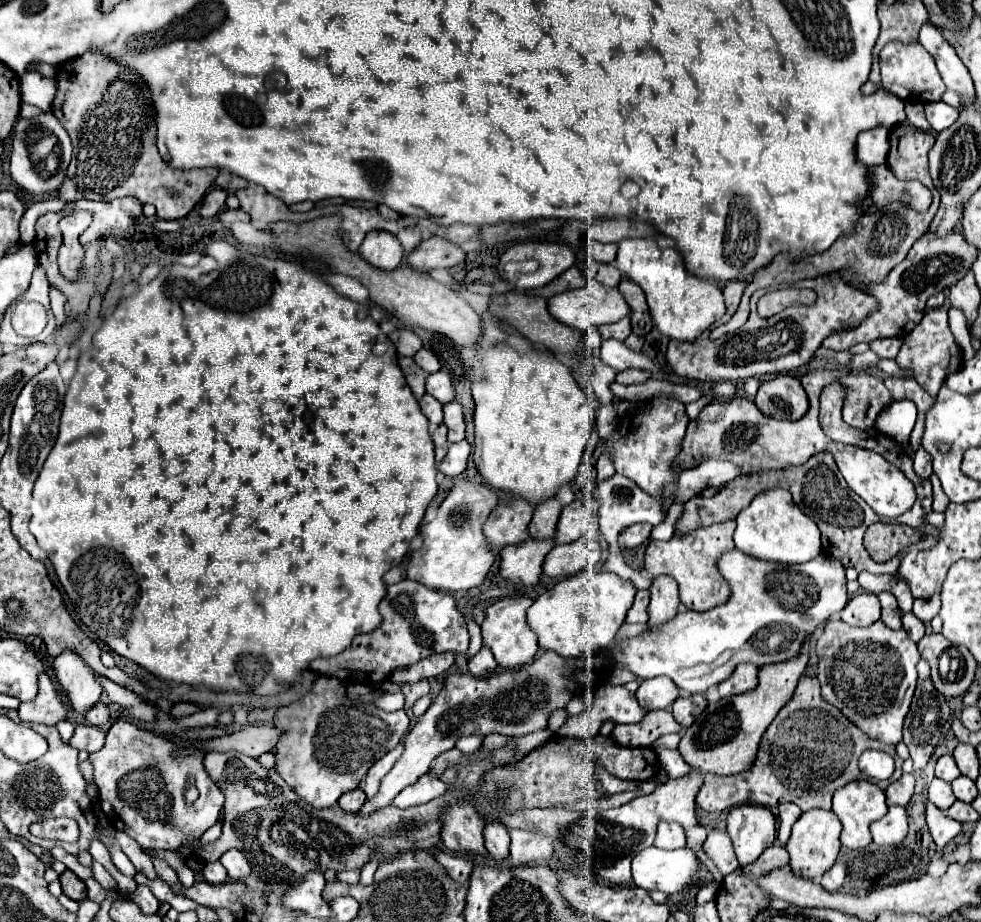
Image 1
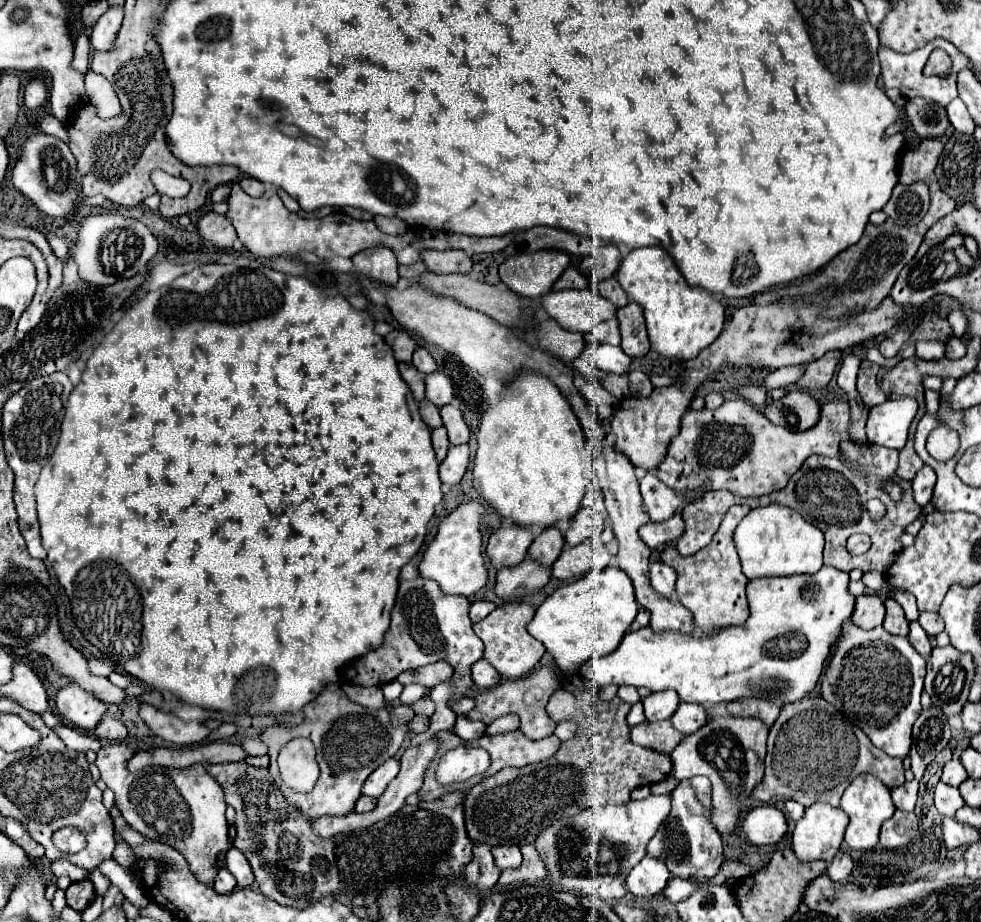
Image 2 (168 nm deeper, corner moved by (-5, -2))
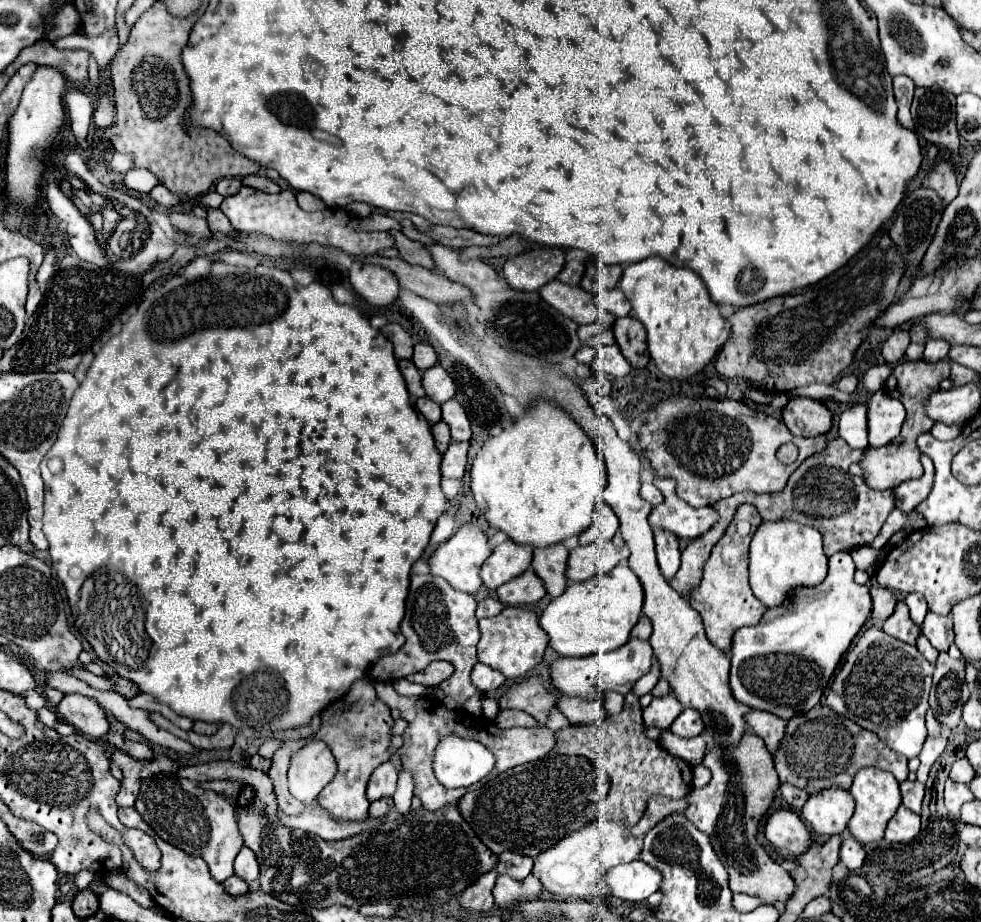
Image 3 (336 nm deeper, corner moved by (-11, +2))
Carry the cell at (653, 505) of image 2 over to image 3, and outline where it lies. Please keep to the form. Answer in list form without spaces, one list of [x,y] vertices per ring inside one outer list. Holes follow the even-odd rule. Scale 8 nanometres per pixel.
[[[641,482],[641,496],[645,502],[649,502],[651,506],[659,506],[663,502],[663,494],[659,492],[657,486],[653,486],[651,482]]]

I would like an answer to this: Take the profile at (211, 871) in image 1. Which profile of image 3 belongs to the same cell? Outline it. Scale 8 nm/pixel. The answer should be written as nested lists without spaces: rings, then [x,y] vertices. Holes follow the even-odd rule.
[[[231,876],[231,878],[227,878],[227,880],[223,882],[223,888],[225,888],[229,894],[233,894],[233,896],[241,896],[241,894],[249,892],[247,882],[241,880],[239,876]]]

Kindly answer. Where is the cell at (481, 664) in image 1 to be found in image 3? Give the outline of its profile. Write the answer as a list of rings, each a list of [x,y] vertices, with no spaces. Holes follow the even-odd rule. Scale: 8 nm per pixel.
[[[475,664],[471,672],[471,682],[481,692],[489,692],[489,690],[497,690],[505,682],[505,676],[493,668],[487,668],[485,664]]]

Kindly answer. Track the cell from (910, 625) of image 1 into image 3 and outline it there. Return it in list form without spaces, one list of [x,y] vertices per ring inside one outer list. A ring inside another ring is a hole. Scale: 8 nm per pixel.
[[[921,634],[919,636],[919,640],[917,640],[917,650],[931,662],[931,664],[935,664],[935,660],[937,660],[937,656],[939,656],[939,652],[929,644],[929,640]]]

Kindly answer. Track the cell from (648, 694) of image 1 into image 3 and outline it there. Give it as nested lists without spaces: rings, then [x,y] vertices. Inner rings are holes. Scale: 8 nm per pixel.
[[[671,692],[663,698],[653,698],[653,702],[643,710],[643,722],[647,728],[655,726],[667,730],[673,724],[673,720],[681,714],[681,710],[683,710],[681,702]]]

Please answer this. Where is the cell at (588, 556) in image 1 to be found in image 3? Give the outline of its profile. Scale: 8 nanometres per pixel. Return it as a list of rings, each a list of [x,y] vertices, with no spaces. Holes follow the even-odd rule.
[[[595,542],[589,546],[577,546],[569,552],[569,566],[567,566],[567,578],[573,582],[589,580],[603,570],[609,572],[621,562],[619,550],[613,546],[613,542]]]

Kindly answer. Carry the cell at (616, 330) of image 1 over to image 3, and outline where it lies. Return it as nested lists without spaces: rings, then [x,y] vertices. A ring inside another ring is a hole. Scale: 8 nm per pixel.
[[[603,314],[593,324],[579,326],[577,336],[585,346],[591,346],[591,348],[599,348],[599,346],[605,346],[605,344],[615,344],[613,322],[615,322],[613,316]]]

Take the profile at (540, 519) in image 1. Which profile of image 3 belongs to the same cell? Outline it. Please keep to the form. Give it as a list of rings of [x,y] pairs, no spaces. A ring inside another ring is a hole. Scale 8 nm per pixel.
[[[555,544],[551,548],[537,548],[533,556],[533,570],[543,580],[543,586],[551,598],[563,594],[567,586],[567,548],[563,544]]]

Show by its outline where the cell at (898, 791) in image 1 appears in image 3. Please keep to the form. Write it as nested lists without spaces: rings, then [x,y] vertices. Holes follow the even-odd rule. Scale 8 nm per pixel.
[[[901,782],[901,796],[903,796],[903,804],[915,812],[915,814],[921,814],[921,802],[923,802],[923,796],[925,796],[925,786],[921,782]]]

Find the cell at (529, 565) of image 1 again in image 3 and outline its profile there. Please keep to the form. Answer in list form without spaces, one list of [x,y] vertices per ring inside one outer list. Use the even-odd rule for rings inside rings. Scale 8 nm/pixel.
[[[529,568],[521,576],[497,588],[497,596],[503,606],[525,606],[525,604],[539,602],[545,596],[545,588],[541,578]]]

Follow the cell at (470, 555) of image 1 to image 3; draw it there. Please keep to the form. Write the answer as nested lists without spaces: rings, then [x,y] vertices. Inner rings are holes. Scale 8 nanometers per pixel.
[[[465,524],[465,526],[459,528],[459,532],[455,536],[451,536],[445,544],[441,544],[433,552],[433,556],[429,558],[431,574],[445,578],[459,592],[475,594],[479,590],[479,586],[481,586],[479,570],[481,570],[483,562],[489,558],[489,554],[491,554],[491,548],[487,544],[487,536],[475,524]]]

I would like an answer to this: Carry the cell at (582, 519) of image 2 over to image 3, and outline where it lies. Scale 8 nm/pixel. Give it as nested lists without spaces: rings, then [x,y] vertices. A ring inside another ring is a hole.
[[[597,504],[593,512],[593,524],[579,534],[579,544],[593,544],[597,540],[611,540],[619,528],[615,512],[605,504]]]

